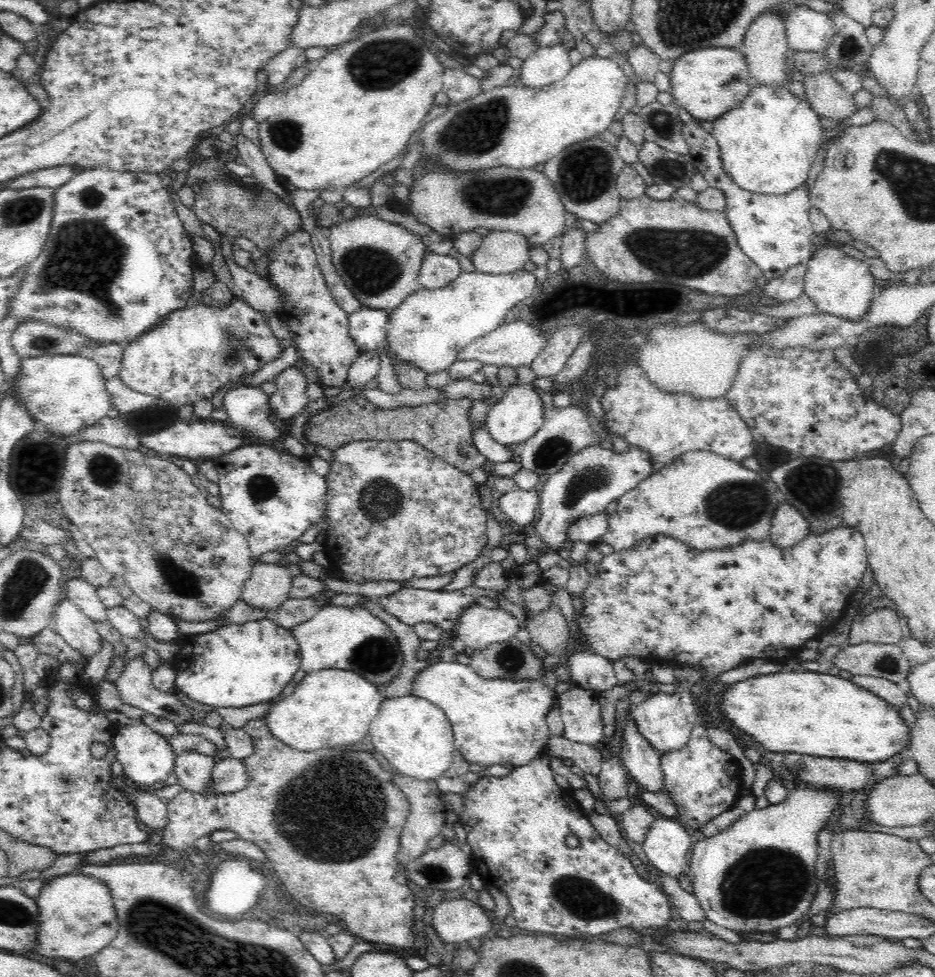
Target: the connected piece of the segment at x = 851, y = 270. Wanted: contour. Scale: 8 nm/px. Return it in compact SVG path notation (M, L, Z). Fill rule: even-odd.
M827 239L807 261L804 292L816 303L818 311L823 313L859 321L871 307L879 285L861 255L829 243Z

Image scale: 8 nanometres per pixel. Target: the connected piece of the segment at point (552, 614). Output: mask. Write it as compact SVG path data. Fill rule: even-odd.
M552 606L546 612L527 614L527 630L531 641L551 656L562 656L571 632L561 608Z

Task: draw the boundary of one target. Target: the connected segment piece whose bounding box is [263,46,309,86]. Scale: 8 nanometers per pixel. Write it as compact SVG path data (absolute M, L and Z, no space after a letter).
M289 46L286 50L274 55L264 66L268 75L267 86L280 86L284 84L290 73L299 66L309 62L304 54L304 49L296 46Z

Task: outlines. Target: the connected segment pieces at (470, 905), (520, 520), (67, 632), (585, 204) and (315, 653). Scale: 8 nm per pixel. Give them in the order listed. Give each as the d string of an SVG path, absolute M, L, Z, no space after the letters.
M460 898L438 904L432 926L445 943L457 946L484 936L492 928L492 922L478 902Z
M516 488L495 500L495 507L520 527L528 526L537 520L540 514L539 505L540 496L534 488L532 490Z
M62 598L52 620L52 629L83 658L92 658L103 646L103 638L96 629L96 623L74 601Z
M596 136L571 144L553 157L546 162L543 173L553 182L567 212L576 215L577 218L598 224L618 214L621 196L616 188L617 178L627 165L620 158L616 146L614 147Z
M326 605L310 620L291 628L301 653L301 669L306 673L326 668L357 672L372 684L392 681L404 664L404 654L392 629L362 606Z

